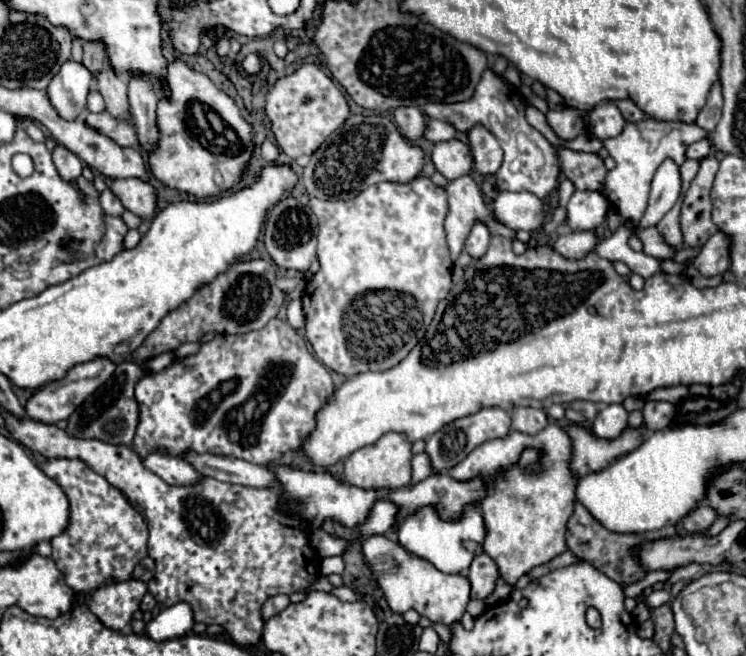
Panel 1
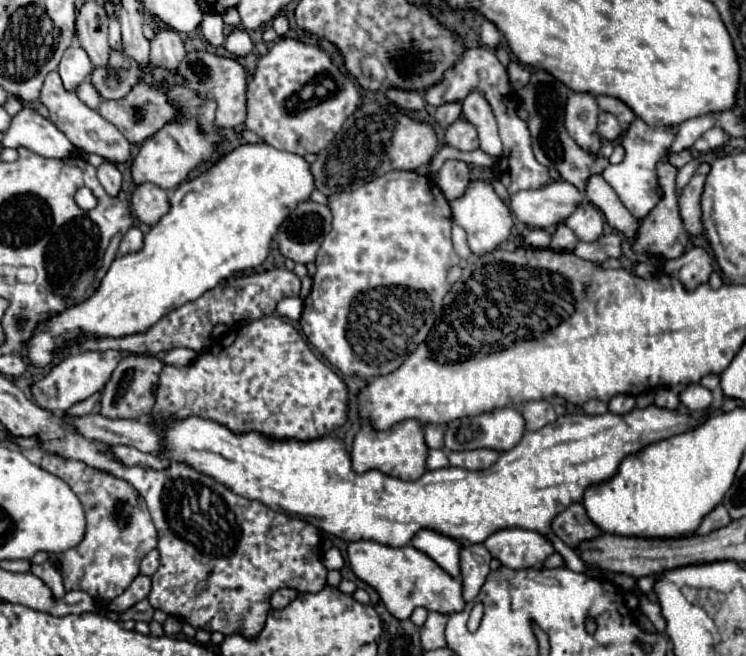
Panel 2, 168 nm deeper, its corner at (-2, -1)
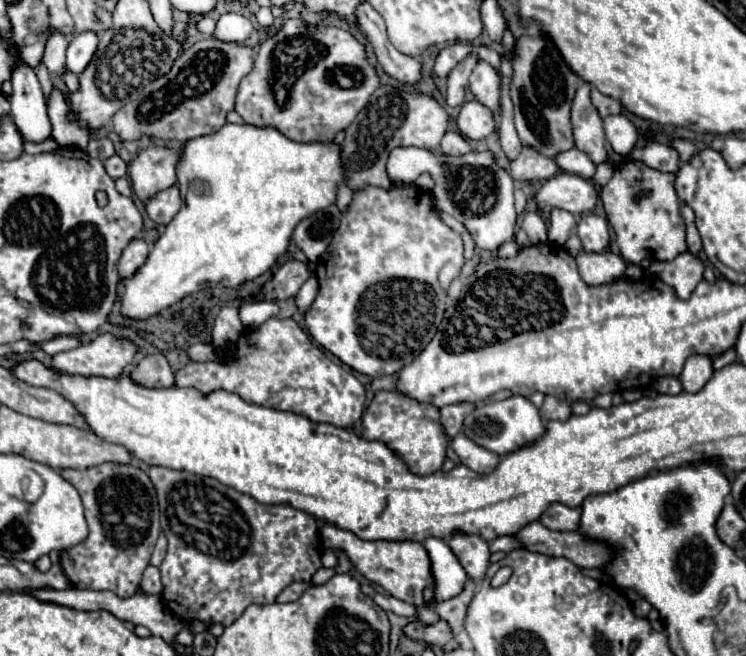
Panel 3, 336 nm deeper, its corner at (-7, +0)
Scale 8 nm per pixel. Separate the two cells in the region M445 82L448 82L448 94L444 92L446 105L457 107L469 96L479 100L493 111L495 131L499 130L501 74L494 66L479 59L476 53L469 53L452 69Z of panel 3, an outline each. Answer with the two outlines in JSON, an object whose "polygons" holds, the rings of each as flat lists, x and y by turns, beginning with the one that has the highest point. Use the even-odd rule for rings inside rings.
{"polygons":[[[469,53,445,78,445,82,448,82,448,94,444,92,444,97,446,105,449,107,457,107,467,101,469,97,469,76,478,59,476,53]],[[478,59,469,76,468,94,470,98,479,100,484,107,493,111,495,131,499,130,501,118,500,97,501,74,488,62]]]}

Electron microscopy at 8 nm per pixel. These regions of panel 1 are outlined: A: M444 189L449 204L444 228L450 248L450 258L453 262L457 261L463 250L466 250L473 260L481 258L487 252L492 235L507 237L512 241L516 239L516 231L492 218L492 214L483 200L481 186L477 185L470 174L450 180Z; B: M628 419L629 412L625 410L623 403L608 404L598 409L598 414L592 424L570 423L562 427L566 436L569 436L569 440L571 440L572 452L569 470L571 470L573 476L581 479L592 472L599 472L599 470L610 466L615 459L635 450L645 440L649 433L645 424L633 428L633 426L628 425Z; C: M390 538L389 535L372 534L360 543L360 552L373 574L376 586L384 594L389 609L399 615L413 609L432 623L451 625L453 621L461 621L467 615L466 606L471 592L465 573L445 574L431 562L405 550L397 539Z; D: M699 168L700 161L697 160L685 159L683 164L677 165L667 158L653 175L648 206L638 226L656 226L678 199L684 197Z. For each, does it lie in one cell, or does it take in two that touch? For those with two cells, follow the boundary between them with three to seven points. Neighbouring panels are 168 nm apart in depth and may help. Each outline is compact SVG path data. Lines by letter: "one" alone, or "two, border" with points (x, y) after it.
A: two, border (491, 235), (487, 226), (481, 220), (478, 220), (469, 229), (464, 239), (464, 249)
B: two, border (591, 424), (591, 429), (599, 437), (605, 438), (615, 437), (628, 425)
C: one
D: two, border (680, 165), (679, 177), (681, 185), (679, 195), (681, 197)

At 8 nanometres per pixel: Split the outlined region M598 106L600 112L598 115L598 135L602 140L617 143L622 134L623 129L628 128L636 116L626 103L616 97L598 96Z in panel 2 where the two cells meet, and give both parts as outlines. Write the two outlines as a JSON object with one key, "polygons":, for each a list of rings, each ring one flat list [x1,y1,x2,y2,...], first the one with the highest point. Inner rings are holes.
{"polygons":[[[605,95,598,96,597,102,600,111,609,112,615,115,623,129,628,128,629,124,636,119,635,113,631,111,631,108,616,97,608,97]],[[604,111,599,112,597,131,603,141,606,140,614,143,617,143,623,134,623,128,620,126,617,117]]]}

